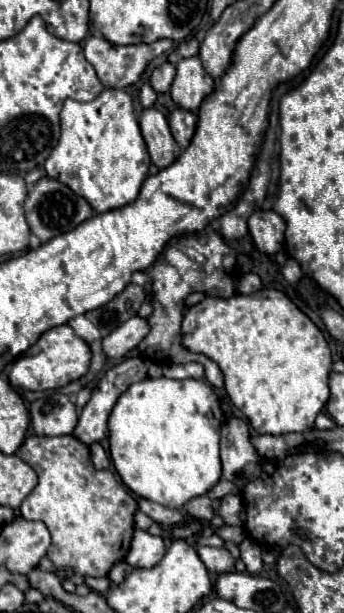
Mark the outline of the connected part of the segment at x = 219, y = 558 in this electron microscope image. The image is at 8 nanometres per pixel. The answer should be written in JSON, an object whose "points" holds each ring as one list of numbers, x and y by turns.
{"points":[[197,547,197,553,209,573,229,573,235,571,235,557,225,547]]}

